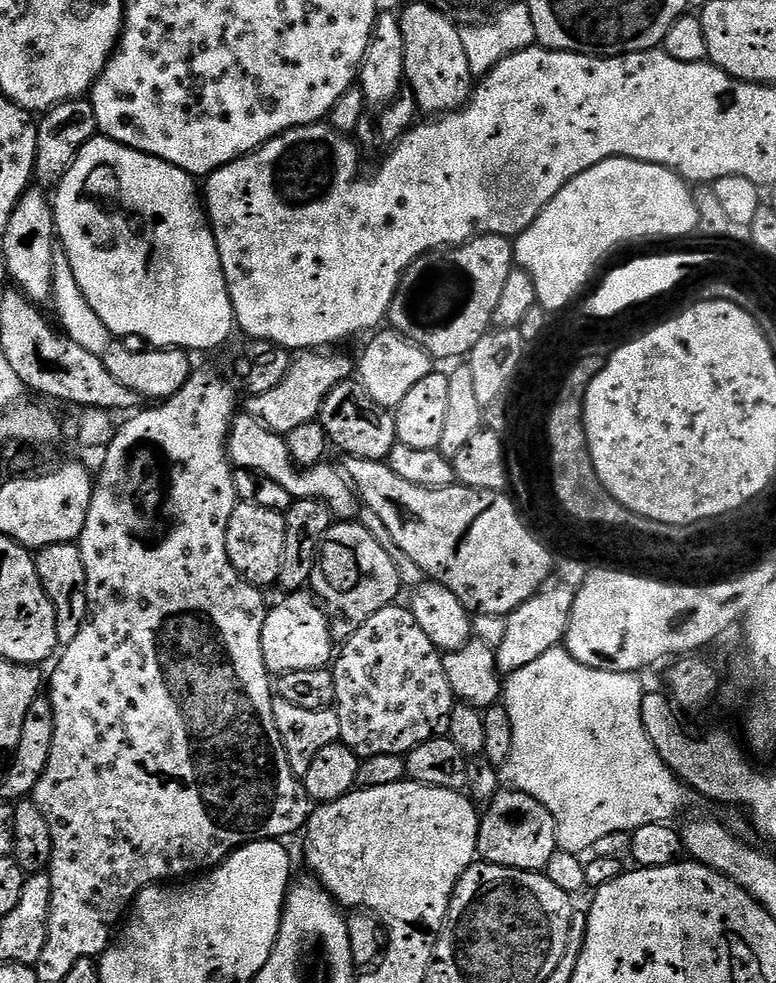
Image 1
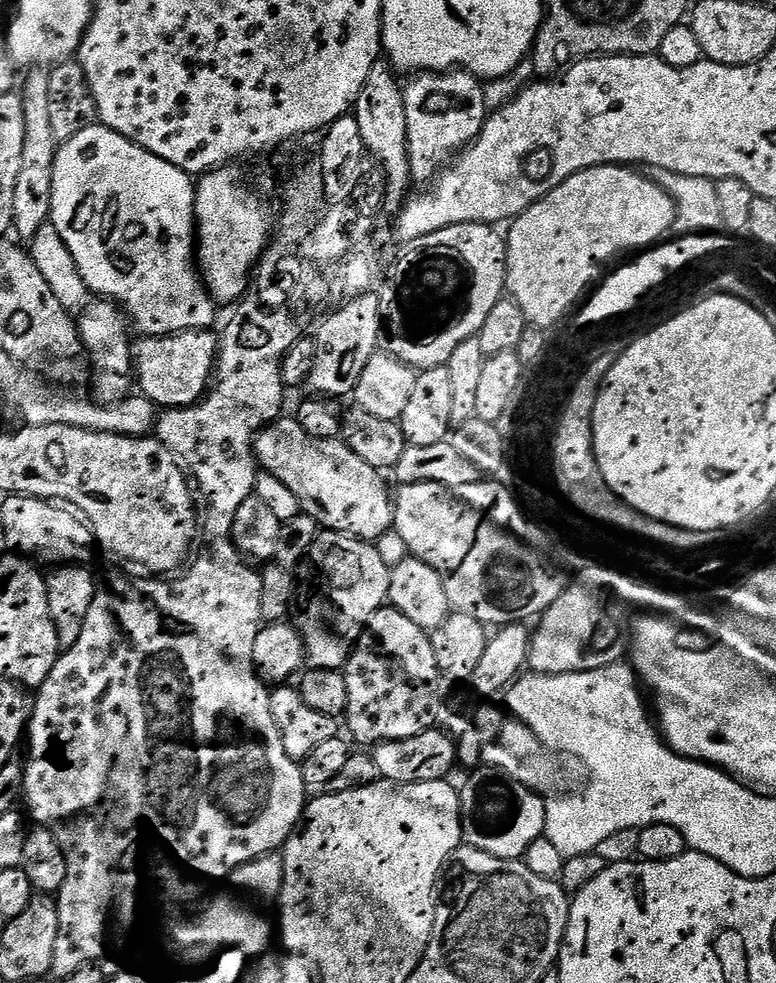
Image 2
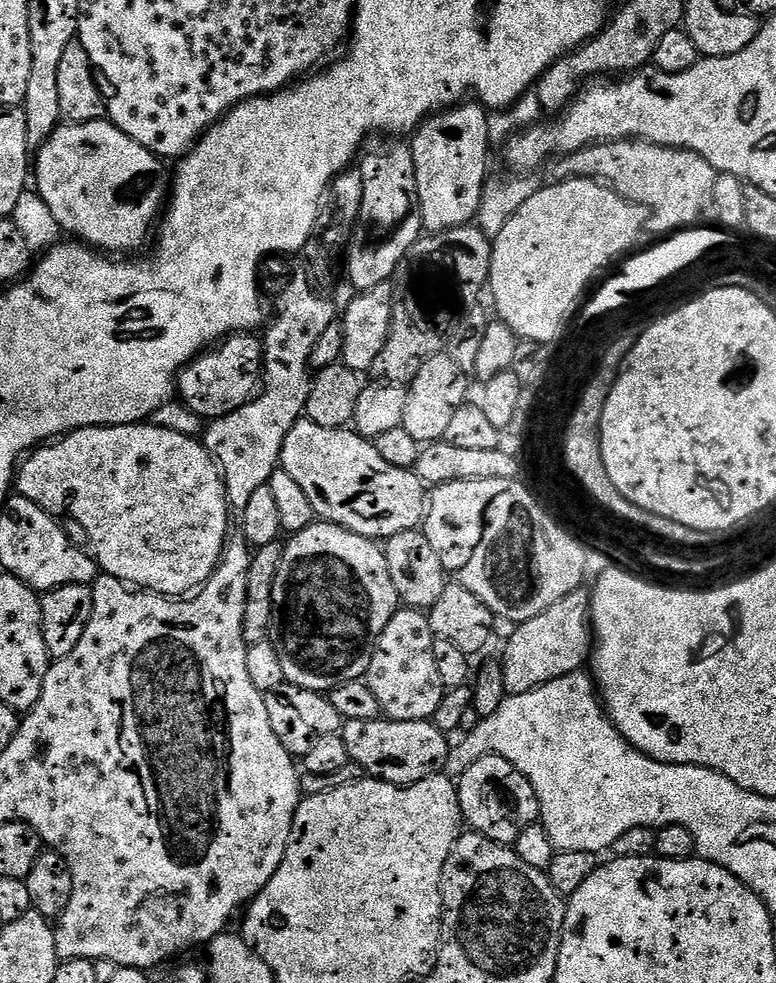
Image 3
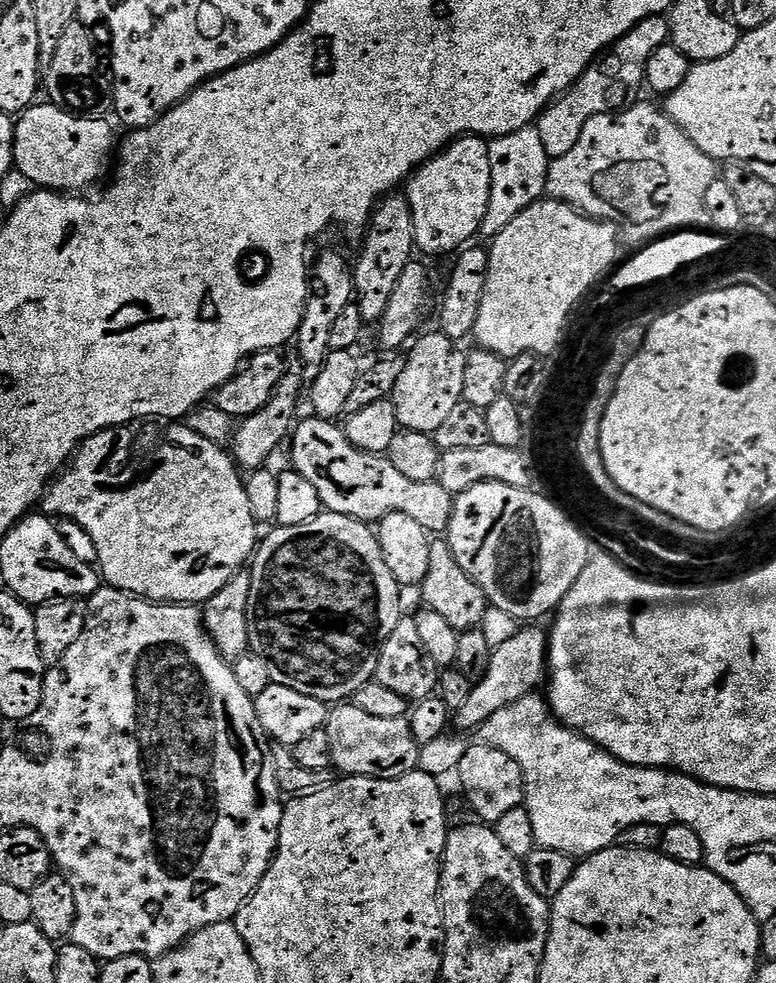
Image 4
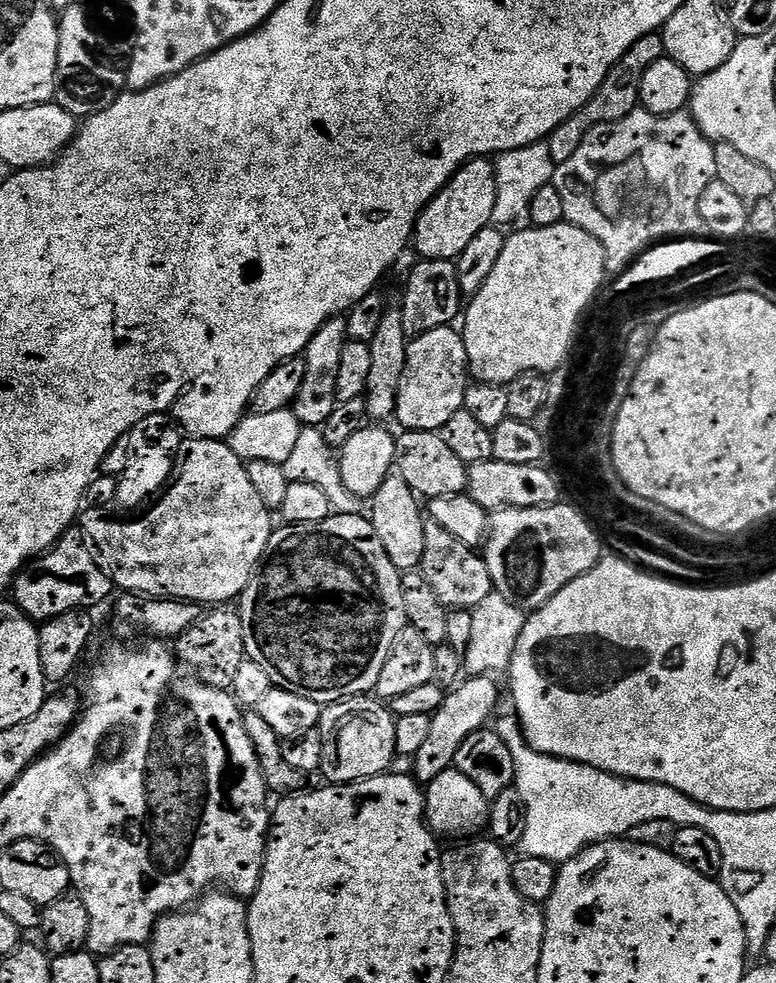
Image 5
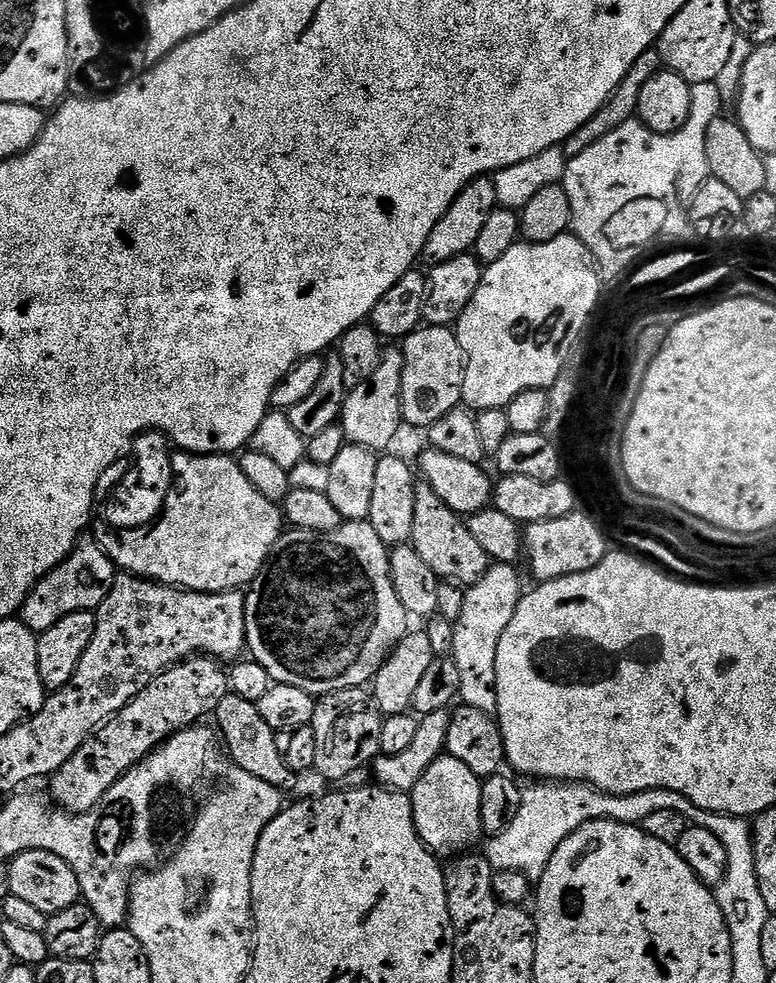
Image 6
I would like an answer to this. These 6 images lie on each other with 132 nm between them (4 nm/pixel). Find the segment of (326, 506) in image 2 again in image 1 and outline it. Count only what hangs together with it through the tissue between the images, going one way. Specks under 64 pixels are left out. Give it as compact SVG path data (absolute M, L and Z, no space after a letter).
M251 414L237 415L233 421L232 430L228 435L228 455L231 463L237 469L249 468L257 472L257 477L278 482L290 494L298 500L321 500L327 504L333 517L348 522L353 519L358 508L358 495L352 486L352 481L344 475L339 467L336 468L329 462L315 464L312 468L301 468L292 459L292 453L288 451L288 441L277 432L272 432L259 423Z

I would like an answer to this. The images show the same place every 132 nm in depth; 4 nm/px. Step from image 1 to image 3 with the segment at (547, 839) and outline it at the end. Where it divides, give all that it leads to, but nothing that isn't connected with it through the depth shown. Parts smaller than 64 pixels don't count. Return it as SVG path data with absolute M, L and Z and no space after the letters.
M501 756L475 757L472 765L458 777L458 791L460 815L467 827L499 844L515 845L518 834L540 820L538 794L534 794L528 776Z

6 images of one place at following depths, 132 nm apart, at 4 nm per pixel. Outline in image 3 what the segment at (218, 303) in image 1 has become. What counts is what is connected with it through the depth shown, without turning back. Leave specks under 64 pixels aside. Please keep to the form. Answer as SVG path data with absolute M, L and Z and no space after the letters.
M107 119L86 122L85 124L70 124L64 122L61 123L59 128L54 130L52 137L35 153L34 188L35 191L39 192L40 197L44 199L46 206L50 206L50 211L54 214L54 218L58 218L61 229L63 229L67 235L68 232L72 235L69 237L75 238L77 241L83 242L104 254L136 254L139 253L136 251L138 251L147 240L149 243L150 237L153 235L158 221L161 219L166 207L166 201L170 195L170 180L167 175L164 177L164 168L160 164L163 164L161 157L155 156L150 150L146 150L141 144L134 142L134 138L122 134L122 130L115 128Z

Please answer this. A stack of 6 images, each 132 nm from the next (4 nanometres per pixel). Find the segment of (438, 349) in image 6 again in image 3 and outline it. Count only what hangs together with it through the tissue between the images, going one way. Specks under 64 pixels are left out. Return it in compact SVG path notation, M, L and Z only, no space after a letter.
M447 354L426 361L412 383L407 385L408 397L403 427L406 434L410 434L410 438L414 438L422 446L443 441L454 414L458 414L458 410L469 399L468 380L469 377L458 366L458 362L454 362L454 358Z

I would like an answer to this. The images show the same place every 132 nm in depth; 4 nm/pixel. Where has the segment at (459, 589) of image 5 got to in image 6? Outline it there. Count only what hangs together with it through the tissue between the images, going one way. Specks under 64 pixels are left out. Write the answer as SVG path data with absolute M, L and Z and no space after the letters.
M423 482L417 483L414 494L414 530L410 545L441 581L457 586L478 583L490 565L486 550L482 550L474 534L470 534L465 517L450 510L450 506L446 506L446 502L434 494L432 487Z

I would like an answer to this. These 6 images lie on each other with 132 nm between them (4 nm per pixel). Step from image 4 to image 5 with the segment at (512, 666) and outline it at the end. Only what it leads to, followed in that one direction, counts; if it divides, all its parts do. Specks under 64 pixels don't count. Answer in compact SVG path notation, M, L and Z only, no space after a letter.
M491 675L465 679L445 695L443 706L437 712L432 713L430 738L426 738L422 750L418 750L414 758L414 764L416 764L414 776L421 785L431 784L443 771L451 769L456 763L458 746L462 746L462 742L466 742L470 734L485 727L493 719L492 711L495 710L496 703L500 700L500 692L496 689L494 680Z

